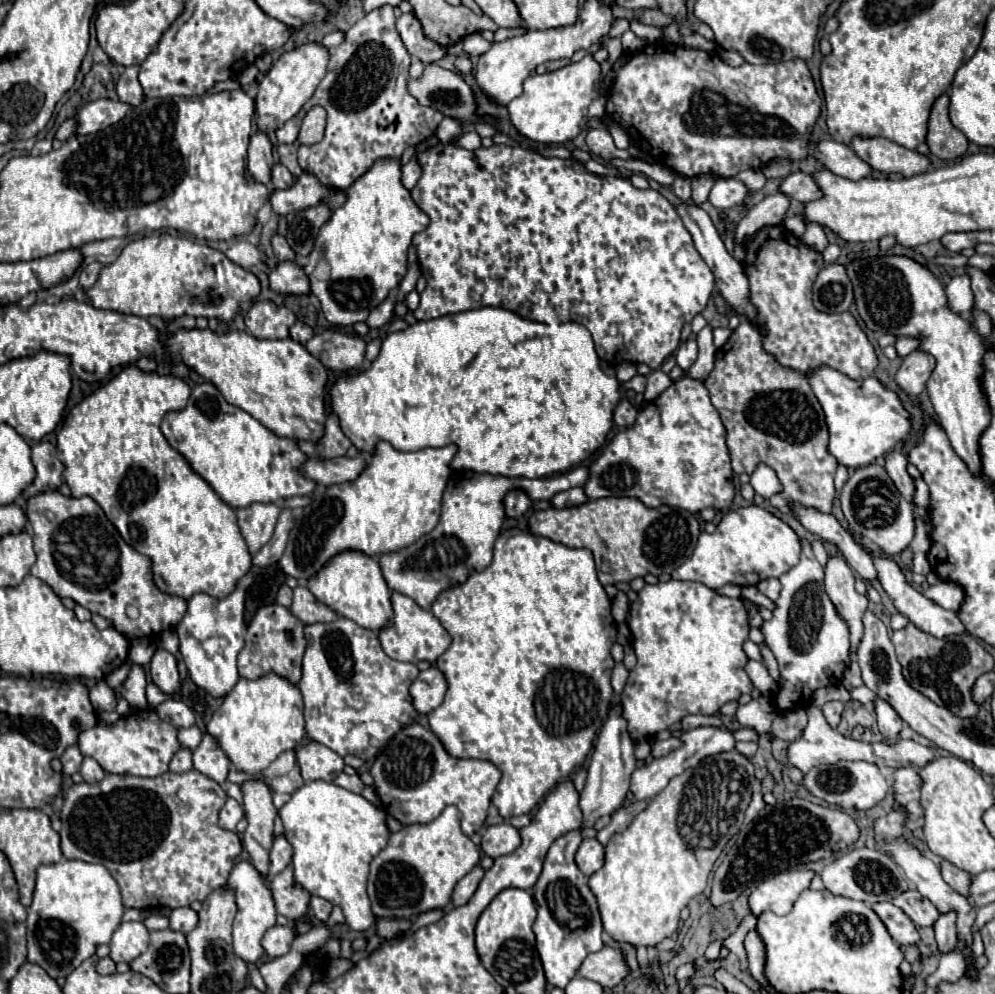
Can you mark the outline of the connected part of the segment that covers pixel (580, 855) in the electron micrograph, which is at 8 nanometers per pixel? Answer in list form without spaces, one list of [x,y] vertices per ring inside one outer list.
[[[585,838],[577,850],[575,862],[585,876],[591,876],[603,866],[603,858],[605,858],[605,848],[597,842],[597,838]]]

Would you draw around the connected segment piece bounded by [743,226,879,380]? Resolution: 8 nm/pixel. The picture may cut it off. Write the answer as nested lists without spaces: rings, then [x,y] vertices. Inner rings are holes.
[[[781,226],[761,228],[745,248],[747,258],[743,268],[751,284],[751,302],[759,308],[759,320],[767,328],[763,348],[783,366],[791,366],[803,374],[827,364],[853,380],[869,378],[879,360],[853,314],[825,314],[813,306],[811,288],[823,268],[823,256]]]

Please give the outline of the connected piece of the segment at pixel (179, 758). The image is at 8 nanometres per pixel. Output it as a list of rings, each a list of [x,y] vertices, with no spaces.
[[[181,748],[169,762],[169,770],[171,772],[187,772],[193,768],[193,760],[191,760],[191,750]]]

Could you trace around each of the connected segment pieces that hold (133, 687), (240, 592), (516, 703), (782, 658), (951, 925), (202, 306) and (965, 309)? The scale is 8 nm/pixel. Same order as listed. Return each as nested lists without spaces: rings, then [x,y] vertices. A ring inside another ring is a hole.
[[[131,664],[129,666],[129,676],[127,680],[123,682],[123,696],[129,700],[129,704],[137,710],[145,710],[149,708],[149,702],[145,698],[145,686],[147,686],[147,680],[145,680],[145,670],[143,666],[137,666],[137,664]]]
[[[247,574],[245,578],[239,580],[237,588],[233,594],[229,594],[227,598],[211,598],[207,594],[193,594],[189,598],[189,606],[187,606],[187,614],[183,616],[183,620],[177,624],[177,634],[181,640],[181,654],[183,660],[187,664],[187,670],[191,674],[191,680],[205,690],[207,694],[211,694],[213,698],[225,696],[227,692],[231,692],[231,688],[237,684],[239,674],[237,674],[237,654],[243,648],[243,636],[245,636],[245,590],[249,588],[249,584],[253,582],[253,576]],[[211,636],[223,636],[227,638],[229,646],[225,648],[225,654],[221,658],[209,658],[203,650],[203,642]]]
[[[509,528],[505,532],[501,532],[501,536],[495,542],[495,550],[493,550],[493,562],[477,572],[473,570],[465,582],[455,584],[447,590],[443,590],[437,600],[433,602],[433,614],[439,618],[439,622],[443,624],[443,628],[451,634],[453,642],[451,646],[437,658],[437,668],[445,674],[447,678],[447,694],[445,700],[439,708],[429,712],[429,724],[431,730],[439,736],[439,740],[443,742],[443,746],[447,748],[447,752],[455,758],[481,758],[481,760],[489,760],[493,762],[499,770],[501,770],[501,780],[497,785],[493,794],[493,804],[499,808],[499,814],[509,820],[511,816],[521,816],[521,814],[531,814],[531,810],[543,800],[543,796],[561,780],[565,780],[573,768],[581,766],[585,756],[589,754],[591,746],[593,746],[593,738],[597,736],[599,728],[603,726],[607,714],[609,714],[609,704],[611,704],[611,696],[613,696],[613,688],[611,688],[611,670],[615,665],[609,650],[615,644],[615,620],[611,616],[611,600],[605,594],[601,582],[597,580],[597,570],[595,570],[595,562],[593,562],[593,554],[591,550],[585,548],[569,548],[565,544],[553,542],[549,538],[543,536],[535,536],[531,532],[525,530],[517,530],[517,528]]]
[[[803,542],[803,552],[801,552],[799,564],[793,566],[789,572],[785,572],[779,580],[781,580],[783,590],[781,590],[781,596],[775,600],[777,608],[773,610],[773,618],[761,626],[761,632],[765,636],[767,646],[771,648],[771,652],[775,654],[775,658],[779,662],[783,684],[779,686],[781,700],[775,700],[775,704],[781,712],[785,712],[785,710],[793,710],[793,708],[805,708],[809,704],[811,692],[821,682],[831,684],[835,680],[835,684],[839,684],[841,678],[843,678],[843,672],[845,672],[845,668],[849,666],[851,660],[849,660],[849,628],[839,618],[835,606],[831,604],[829,596],[825,594],[823,568],[815,560],[809,542]]]
[[[955,912],[941,914],[935,922],[935,940],[941,954],[957,950],[957,932],[955,932]]]
[[[169,234],[149,236],[129,242],[119,258],[101,270],[97,284],[87,290],[95,308],[135,314],[141,318],[159,316],[173,320],[179,316],[217,318],[229,322],[237,316],[243,300],[253,300],[261,292],[257,276],[239,264],[231,262],[223,252],[191,242],[187,238],[173,238]]]
[[[969,274],[953,276],[945,284],[945,296],[949,302],[949,310],[955,314],[961,314],[963,318],[969,316],[969,310],[973,306],[973,292],[971,292],[971,278]]]

